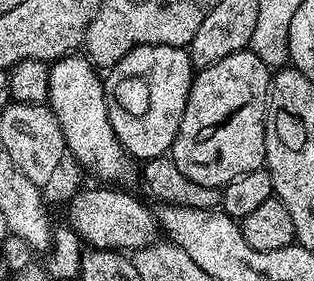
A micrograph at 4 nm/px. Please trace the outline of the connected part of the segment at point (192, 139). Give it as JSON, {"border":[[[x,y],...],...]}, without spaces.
{"border":[[[251,48],[222,56],[222,60],[195,71],[186,100],[186,112],[182,112],[182,124],[178,124],[170,151],[170,157],[183,175],[195,184],[223,188],[235,178],[244,177],[264,166],[264,115],[268,113],[269,85],[270,68],[258,60]]]}

